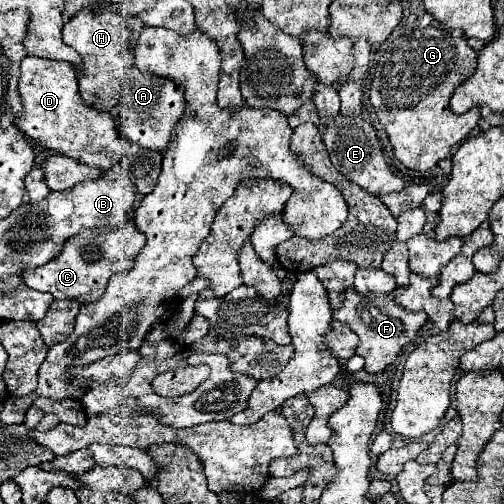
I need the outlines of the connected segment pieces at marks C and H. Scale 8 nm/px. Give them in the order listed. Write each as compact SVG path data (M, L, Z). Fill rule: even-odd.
M133 219L125 221L115 229L95 231L83 229L81 233L69 237L59 255L41 267L27 267L21 271L23 281L37 291L47 291L55 299L77 299L79 303L91 303L103 295L109 279L117 273L129 271L135 263L137 253L145 245L145 235L135 227Z
M97 11L97 13L79 13L69 19L63 27L63 43L73 47L83 65L77 69L79 77L79 93L85 105L97 111L111 111L121 101L121 77L125 69L133 65L133 47L143 31L143 23L137 17L121 17L113 11Z

